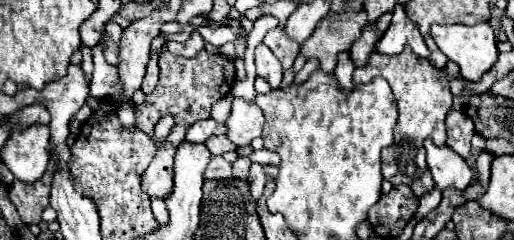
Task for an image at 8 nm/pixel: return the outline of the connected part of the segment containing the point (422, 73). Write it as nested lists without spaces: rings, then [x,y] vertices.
[[[404,49],[404,53],[398,55],[382,55],[378,51],[372,51],[372,57],[368,59],[368,65],[364,69],[354,71],[354,83],[368,83],[376,75],[382,75],[386,81],[390,81],[390,87],[394,91],[394,97],[398,101],[398,119],[394,133],[394,143],[382,151],[382,175],[392,185],[412,185],[418,177],[424,175],[426,167],[426,155],[424,155],[424,139],[432,137],[438,141],[438,145],[446,143],[446,113],[452,109],[452,93],[448,87],[448,77],[442,69],[436,69],[430,65],[428,59],[416,57],[412,49]]]

